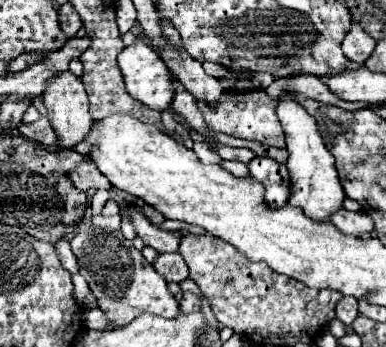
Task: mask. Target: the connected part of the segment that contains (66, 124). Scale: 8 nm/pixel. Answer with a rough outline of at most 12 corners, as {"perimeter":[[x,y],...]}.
{"perimeter":[[71,70],[47,80],[41,98],[59,148],[91,128],[89,100]]}

